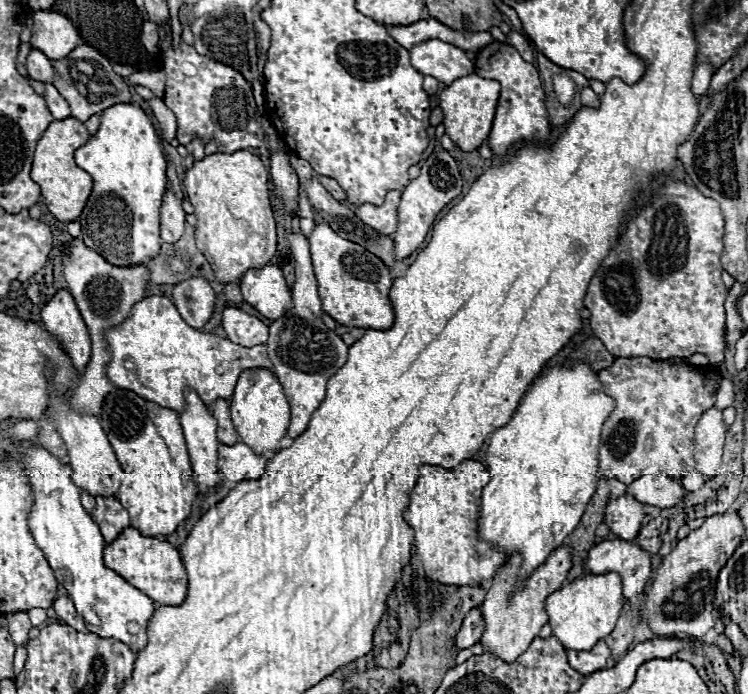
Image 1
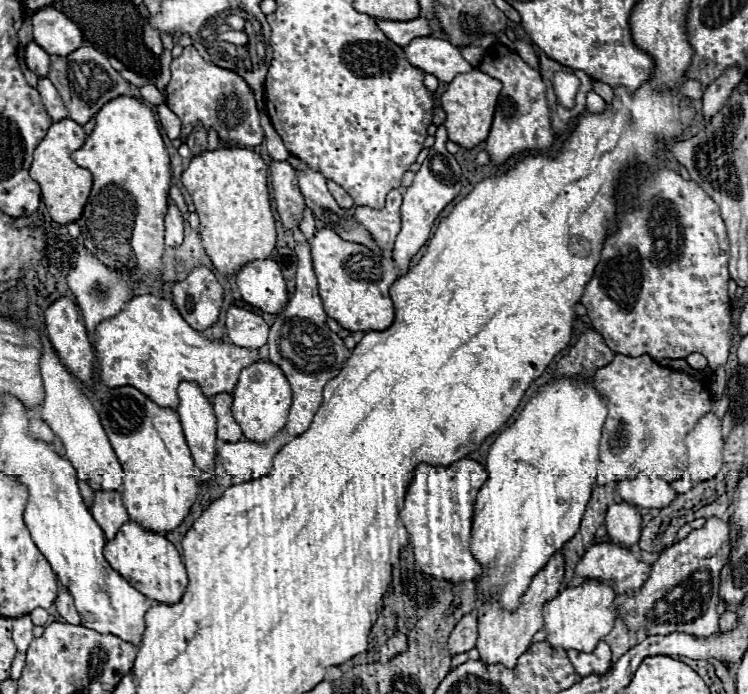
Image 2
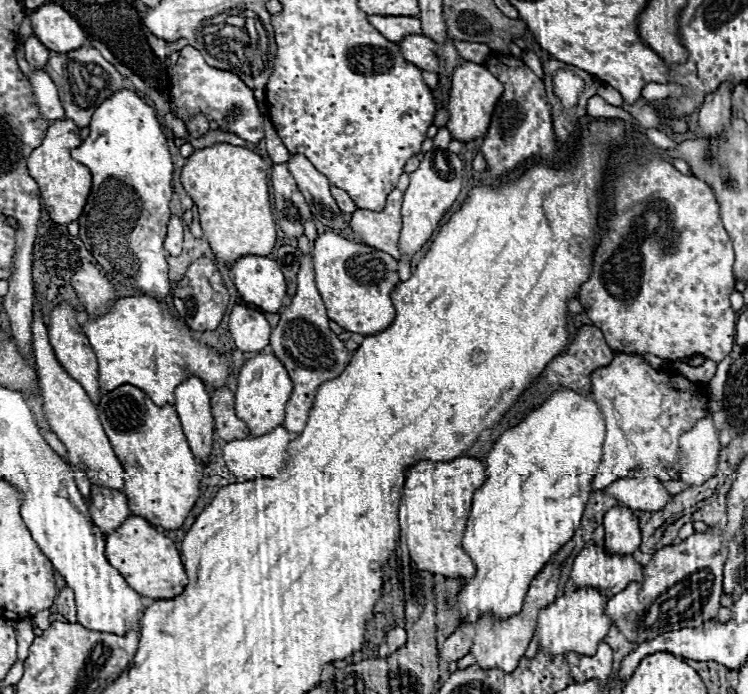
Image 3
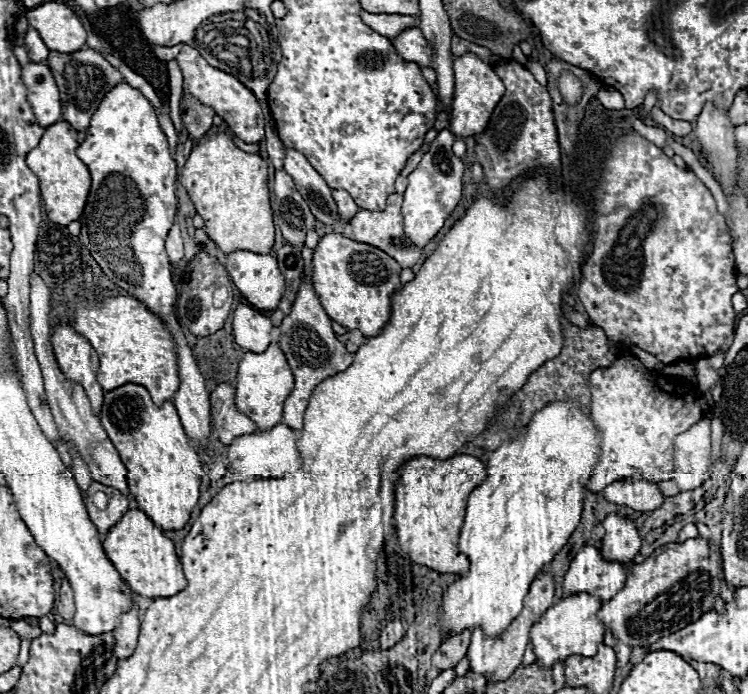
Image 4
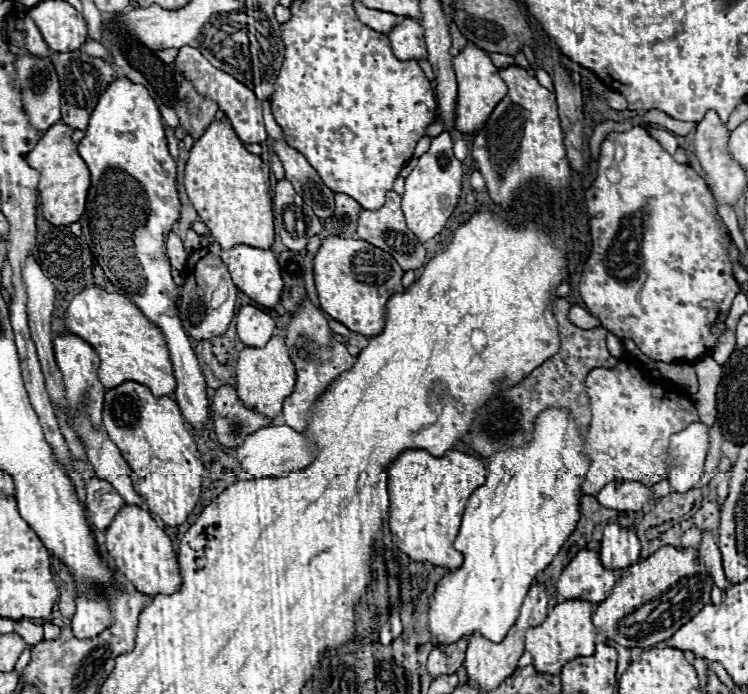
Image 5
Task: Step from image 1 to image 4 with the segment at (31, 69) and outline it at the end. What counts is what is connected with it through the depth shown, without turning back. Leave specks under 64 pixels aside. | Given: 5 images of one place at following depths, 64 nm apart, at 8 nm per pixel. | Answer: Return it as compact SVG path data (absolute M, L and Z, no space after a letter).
M30 26L28 32L26 32L24 46L26 46L26 50L28 50L30 60L42 60L42 62L44 62L44 60L48 58L48 54L50 54L50 52L46 52L46 44L42 42L40 34L38 34L32 26Z

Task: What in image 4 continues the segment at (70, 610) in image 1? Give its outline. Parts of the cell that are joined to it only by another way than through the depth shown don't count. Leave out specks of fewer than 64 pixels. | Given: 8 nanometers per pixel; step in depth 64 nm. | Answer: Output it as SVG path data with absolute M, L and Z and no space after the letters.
M64 576L62 578L62 588L60 588L60 600L58 600L58 606L56 606L58 614L66 620L72 620L74 618L74 592L72 592L72 586L68 582L68 578Z

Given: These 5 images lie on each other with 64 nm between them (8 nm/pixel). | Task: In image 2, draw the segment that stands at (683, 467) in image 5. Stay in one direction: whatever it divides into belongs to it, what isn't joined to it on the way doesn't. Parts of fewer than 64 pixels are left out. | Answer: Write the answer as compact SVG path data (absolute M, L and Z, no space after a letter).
M708 412L692 432L684 438L688 450L688 464L684 476L692 482L706 482L722 468L722 434L720 420L714 412Z

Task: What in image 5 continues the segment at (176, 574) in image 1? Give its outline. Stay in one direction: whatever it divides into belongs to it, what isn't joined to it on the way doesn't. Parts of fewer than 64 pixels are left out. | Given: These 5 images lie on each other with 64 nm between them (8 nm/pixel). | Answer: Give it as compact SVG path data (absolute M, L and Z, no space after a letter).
M124 504L112 524L106 528L106 552L116 562L116 568L128 578L128 582L142 594L172 594L180 588L182 576L178 572L176 554L166 532L156 520L134 504Z

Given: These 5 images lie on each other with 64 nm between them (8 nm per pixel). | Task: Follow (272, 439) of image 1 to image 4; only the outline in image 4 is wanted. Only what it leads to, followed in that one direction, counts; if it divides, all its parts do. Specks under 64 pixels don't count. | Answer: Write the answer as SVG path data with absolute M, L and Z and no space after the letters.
M270 342L270 346L264 352L244 352L238 366L236 406L240 412L250 416L258 424L260 432L262 428L270 428L270 424L278 424L282 420L282 404L292 390L294 374L278 342Z

